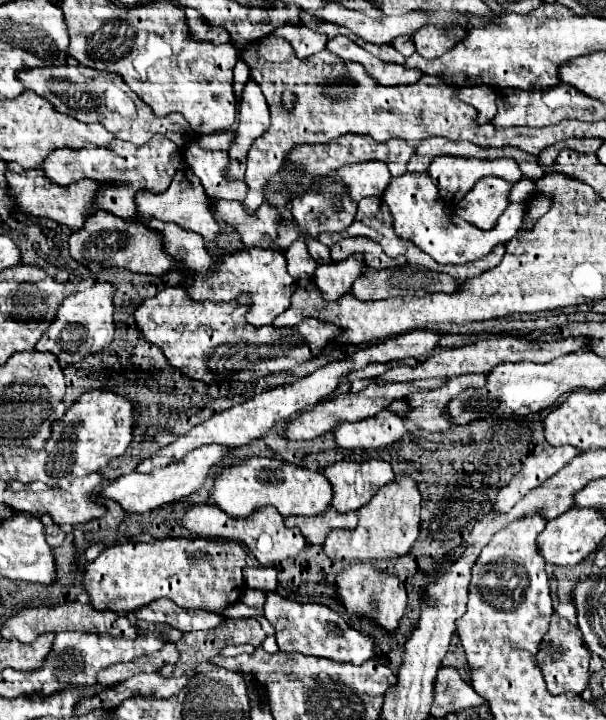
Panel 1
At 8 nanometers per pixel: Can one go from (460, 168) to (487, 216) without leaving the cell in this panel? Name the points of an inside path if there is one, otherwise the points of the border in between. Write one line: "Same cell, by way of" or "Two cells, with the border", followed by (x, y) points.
Two cells, with the border (453, 208), (460, 203), (468, 194), (468, 191), (480, 179), (499, 177), (512, 184)

